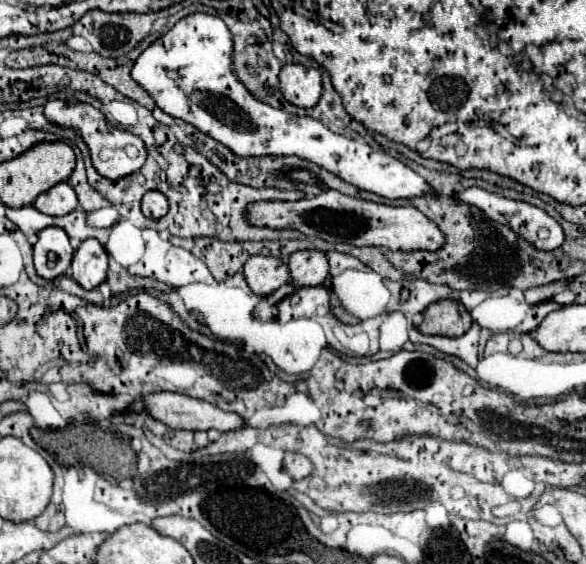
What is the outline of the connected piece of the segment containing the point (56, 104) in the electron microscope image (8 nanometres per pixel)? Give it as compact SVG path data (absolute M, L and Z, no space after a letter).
M53 98L53 100L49 100L45 104L45 116L51 122L59 124L59 126L71 126L71 128L75 128L81 134L81 138L89 146L93 166L105 178L115 180L115 178L129 176L129 174L137 172L145 164L145 158L147 158L145 142L139 136L135 136L135 134L131 134L127 130L121 130L121 128L109 124L107 118L103 116L103 112L97 110L91 104L85 104L85 102L67 102L67 100L61 100L61 98Z

